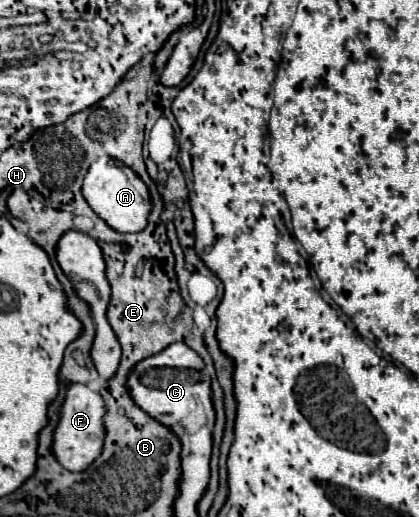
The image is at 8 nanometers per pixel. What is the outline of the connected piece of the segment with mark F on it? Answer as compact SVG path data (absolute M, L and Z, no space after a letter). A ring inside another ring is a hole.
M68 384L66 398L60 406L60 420L52 434L52 454L66 470L80 472L82 468L86 468L86 464L90 464L90 460L94 460L94 456L98 456L98 452L102 452L102 398L86 384Z

